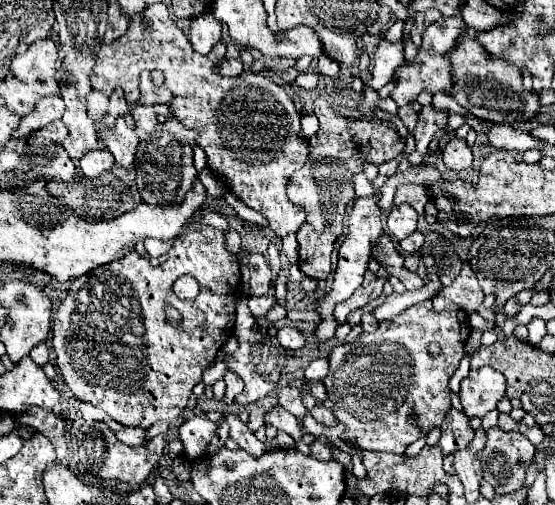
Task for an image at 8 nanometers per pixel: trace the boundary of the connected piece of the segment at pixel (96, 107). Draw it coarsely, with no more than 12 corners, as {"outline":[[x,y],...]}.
{"outline":[[91,90],[87,114],[101,122],[107,112],[109,98]]}

